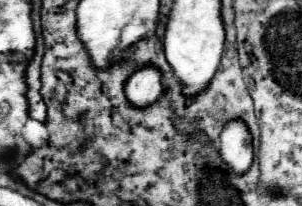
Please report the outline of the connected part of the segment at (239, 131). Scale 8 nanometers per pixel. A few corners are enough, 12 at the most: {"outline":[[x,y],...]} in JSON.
{"outline":[[241,118],[221,132],[221,158],[237,174],[253,162],[253,136]]}

